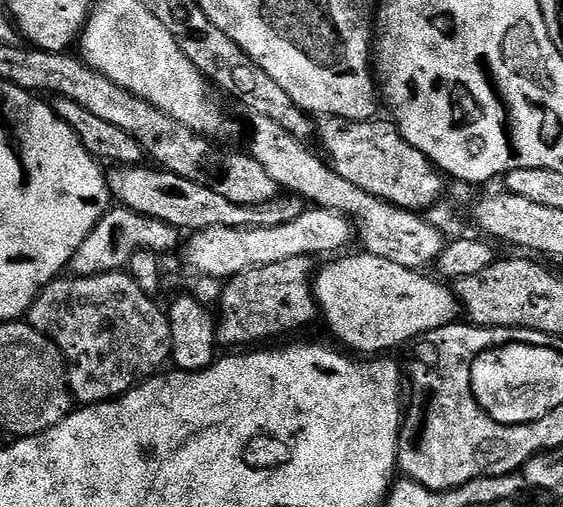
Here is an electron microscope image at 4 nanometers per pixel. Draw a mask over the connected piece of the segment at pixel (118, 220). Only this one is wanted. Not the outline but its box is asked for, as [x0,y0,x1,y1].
[69,206,181,276]

